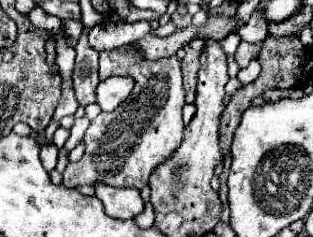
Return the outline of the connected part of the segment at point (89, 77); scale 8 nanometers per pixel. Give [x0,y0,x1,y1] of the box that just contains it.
[72,32,98,108]

